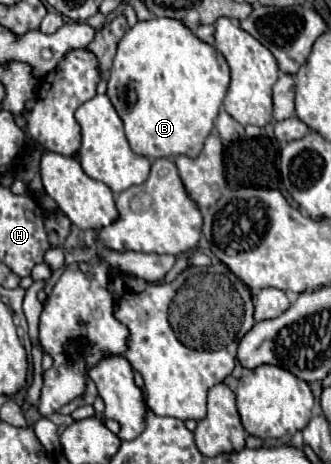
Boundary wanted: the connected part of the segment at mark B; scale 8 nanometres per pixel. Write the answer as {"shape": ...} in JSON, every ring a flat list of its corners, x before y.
{"shape":[[174,18,138,20,118,42,114,64,108,72,108,98,124,122,126,138,136,154,150,160,180,156,198,156,206,136,214,128,224,94,230,84,230,68,224,56,212,46,202,42,190,28]]}

